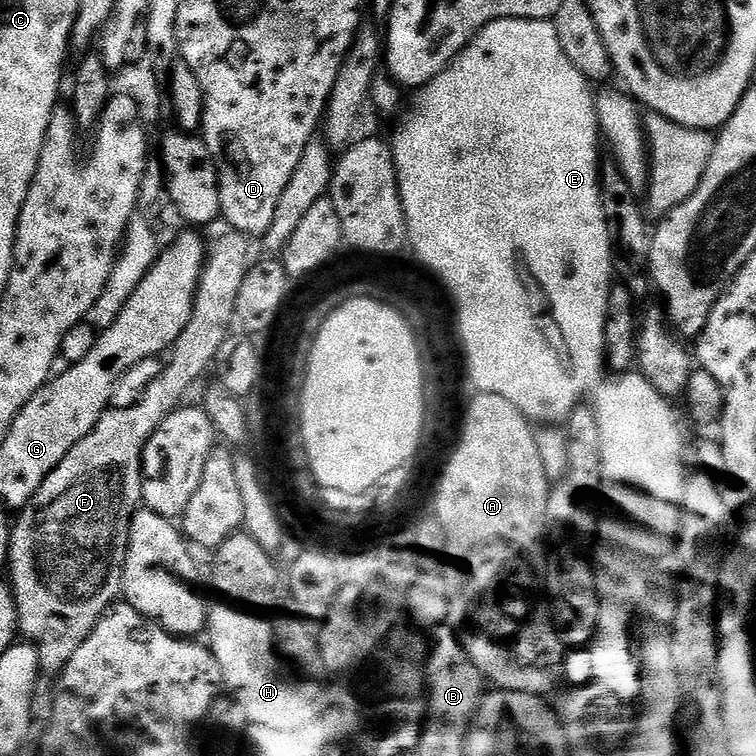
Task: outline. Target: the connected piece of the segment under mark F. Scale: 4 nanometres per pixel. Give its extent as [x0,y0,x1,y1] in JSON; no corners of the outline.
[6,231,253,674]

